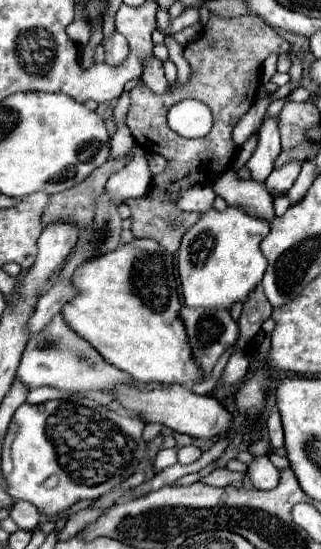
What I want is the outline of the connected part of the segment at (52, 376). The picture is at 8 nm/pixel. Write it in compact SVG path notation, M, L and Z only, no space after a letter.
M57 314L45 330L39 332L37 344L31 342L25 346L21 364L17 368L17 378L25 382L31 390L39 386L53 386L71 392L91 392L91 390L109 390L117 384L129 384L131 378L119 368L107 364L83 338L79 338Z

